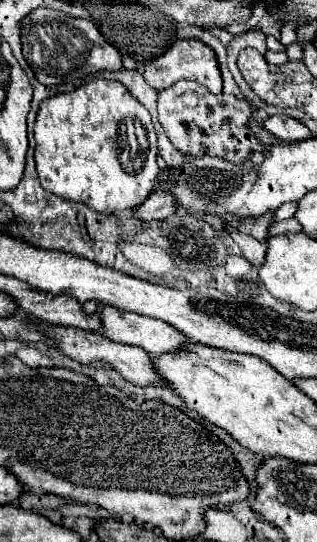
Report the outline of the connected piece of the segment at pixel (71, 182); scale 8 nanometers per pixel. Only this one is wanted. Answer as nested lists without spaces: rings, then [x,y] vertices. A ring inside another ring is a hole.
[[[94,79],[72,93],[60,93],[40,103],[36,125],[36,171],[42,187],[50,193],[66,197],[68,201],[80,201],[100,213],[118,213],[142,205],[152,193],[154,179],[158,175],[156,163],[156,131],[150,121],[150,113],[140,105],[124,85],[106,79]]]

